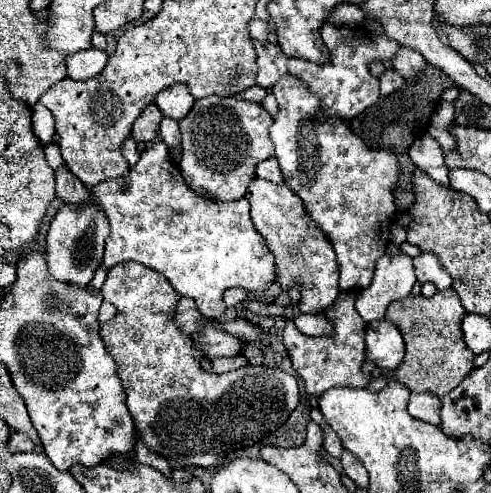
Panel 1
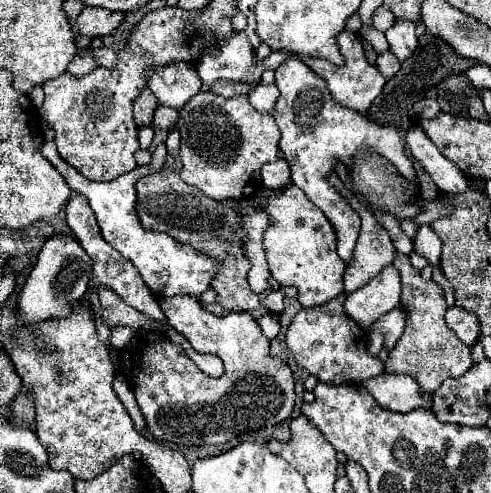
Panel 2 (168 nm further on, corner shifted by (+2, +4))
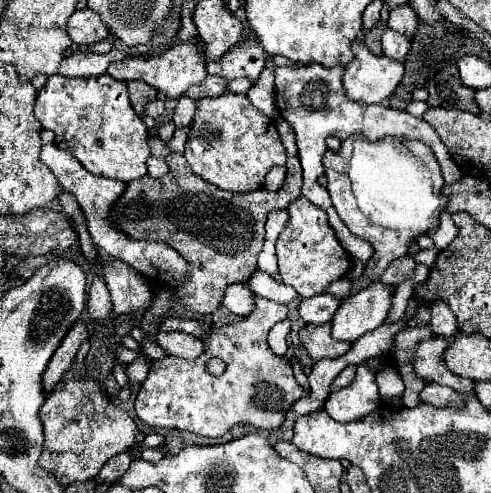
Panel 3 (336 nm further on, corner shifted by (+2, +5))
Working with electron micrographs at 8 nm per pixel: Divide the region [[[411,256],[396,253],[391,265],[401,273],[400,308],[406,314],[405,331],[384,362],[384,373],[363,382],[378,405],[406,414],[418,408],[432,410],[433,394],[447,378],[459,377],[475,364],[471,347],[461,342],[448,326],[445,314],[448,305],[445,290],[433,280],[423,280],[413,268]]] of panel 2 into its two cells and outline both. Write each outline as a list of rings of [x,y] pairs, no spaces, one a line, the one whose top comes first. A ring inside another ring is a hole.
[[[396,253],[391,263],[401,273],[400,308],[406,314],[406,321],[401,339],[384,362],[384,373],[411,376],[423,393],[433,395],[447,378],[461,376],[475,362],[472,360],[471,347],[457,338],[445,320],[448,310],[445,290],[433,280],[423,280],[410,260],[410,255]]]
[[[382,373],[363,382],[378,405],[393,412],[406,414],[418,408],[432,410],[433,396],[423,393],[411,376]]]

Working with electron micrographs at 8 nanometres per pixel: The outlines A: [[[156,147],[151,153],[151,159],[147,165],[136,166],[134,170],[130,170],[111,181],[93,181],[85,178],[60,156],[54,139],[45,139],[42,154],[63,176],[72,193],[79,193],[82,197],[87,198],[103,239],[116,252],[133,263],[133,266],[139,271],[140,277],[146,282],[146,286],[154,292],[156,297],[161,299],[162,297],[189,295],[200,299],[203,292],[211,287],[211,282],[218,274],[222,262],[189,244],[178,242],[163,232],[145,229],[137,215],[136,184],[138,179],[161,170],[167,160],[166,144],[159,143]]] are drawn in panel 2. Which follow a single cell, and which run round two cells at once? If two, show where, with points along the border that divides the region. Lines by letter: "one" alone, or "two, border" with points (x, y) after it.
A: one

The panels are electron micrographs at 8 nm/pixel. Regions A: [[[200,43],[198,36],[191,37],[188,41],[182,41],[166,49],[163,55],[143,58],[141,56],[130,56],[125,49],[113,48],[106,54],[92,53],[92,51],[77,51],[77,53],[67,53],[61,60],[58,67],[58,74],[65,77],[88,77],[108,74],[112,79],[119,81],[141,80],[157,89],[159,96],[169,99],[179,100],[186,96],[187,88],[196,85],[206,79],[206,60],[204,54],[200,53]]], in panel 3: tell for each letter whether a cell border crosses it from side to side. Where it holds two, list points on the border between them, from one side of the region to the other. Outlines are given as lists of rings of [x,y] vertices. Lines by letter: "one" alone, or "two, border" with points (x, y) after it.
A: two, border (129, 56), (111, 62), (106, 68), (107, 72)

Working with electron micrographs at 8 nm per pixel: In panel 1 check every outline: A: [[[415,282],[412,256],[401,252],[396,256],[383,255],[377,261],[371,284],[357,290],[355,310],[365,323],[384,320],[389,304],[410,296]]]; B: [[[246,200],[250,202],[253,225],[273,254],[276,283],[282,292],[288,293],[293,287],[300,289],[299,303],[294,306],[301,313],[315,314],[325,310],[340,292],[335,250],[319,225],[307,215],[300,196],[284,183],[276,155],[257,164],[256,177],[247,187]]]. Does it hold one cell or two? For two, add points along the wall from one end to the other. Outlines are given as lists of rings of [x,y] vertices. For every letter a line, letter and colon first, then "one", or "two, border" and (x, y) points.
A: one
B: two, border (256, 177), (275, 183), (283, 183)

